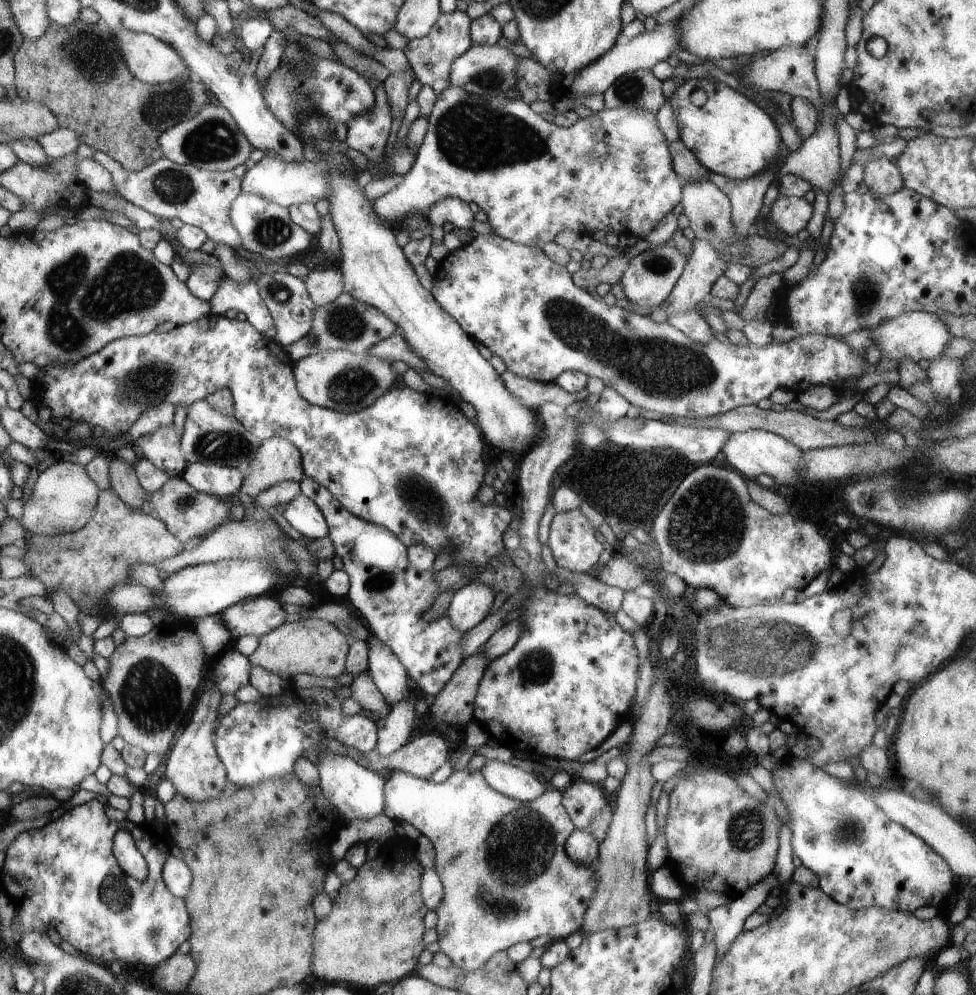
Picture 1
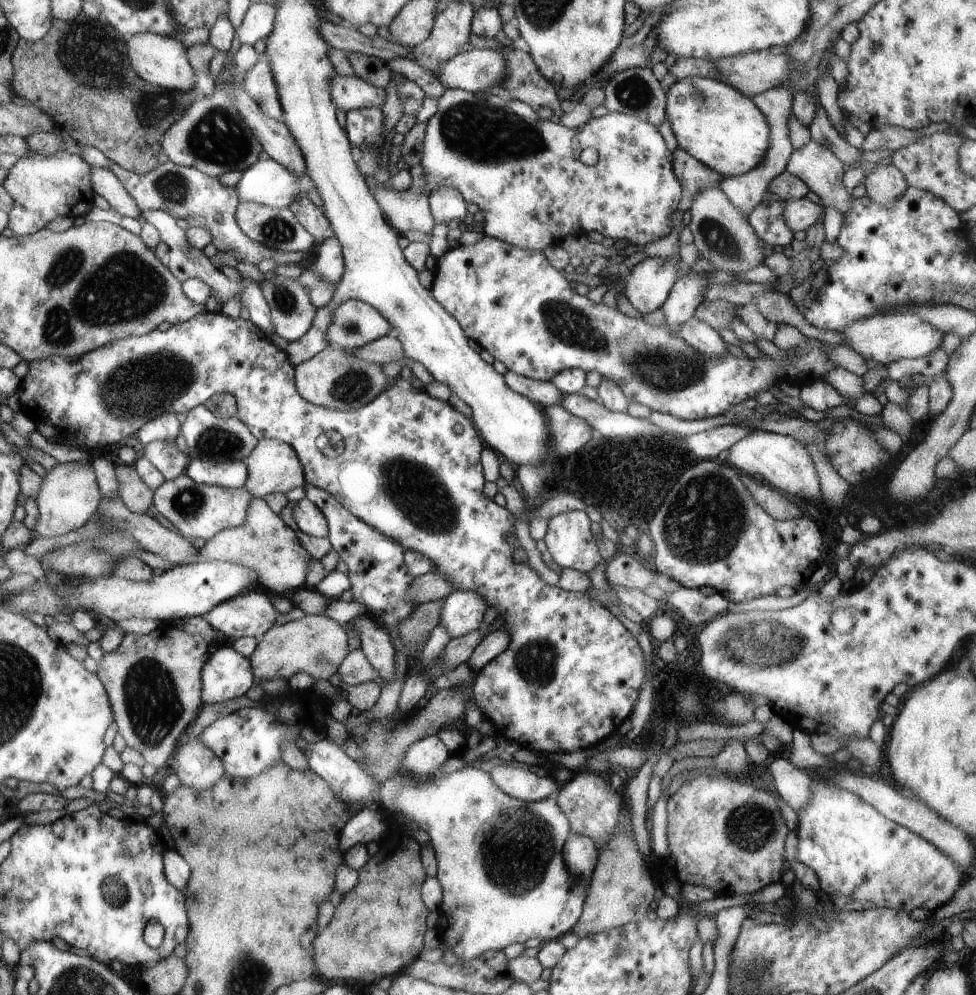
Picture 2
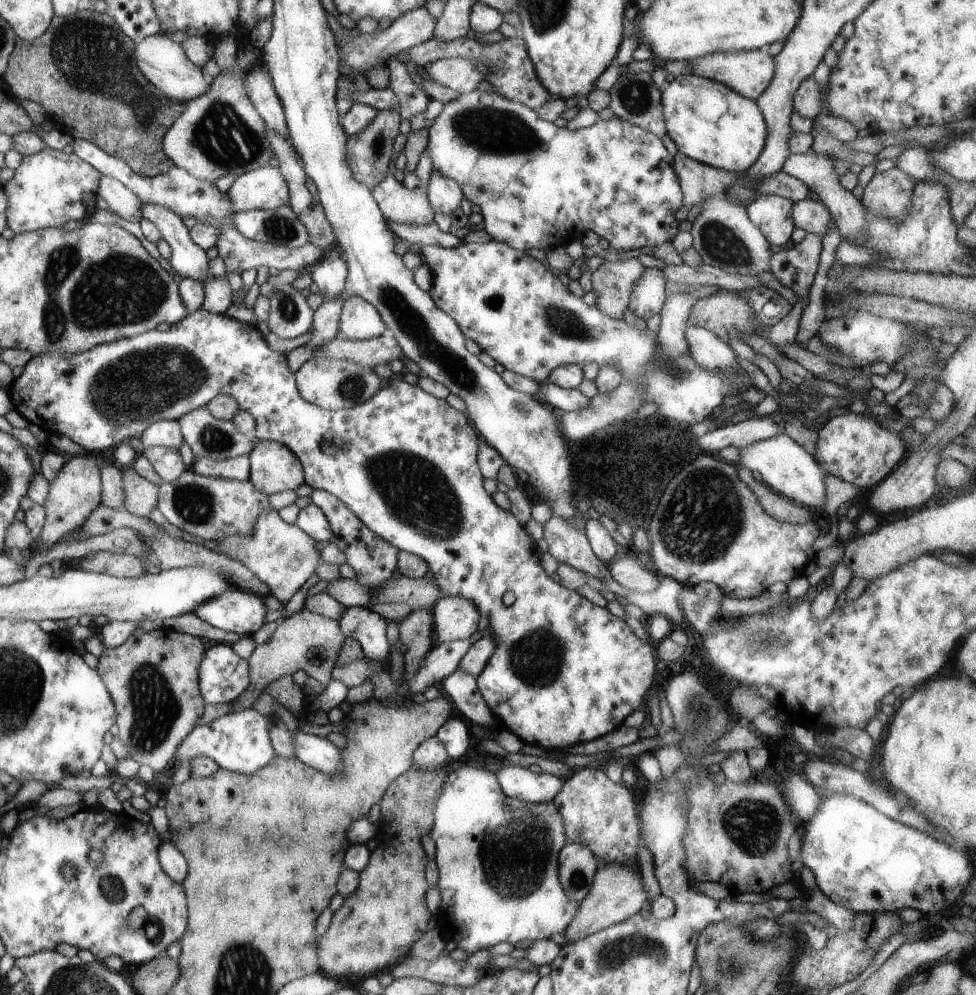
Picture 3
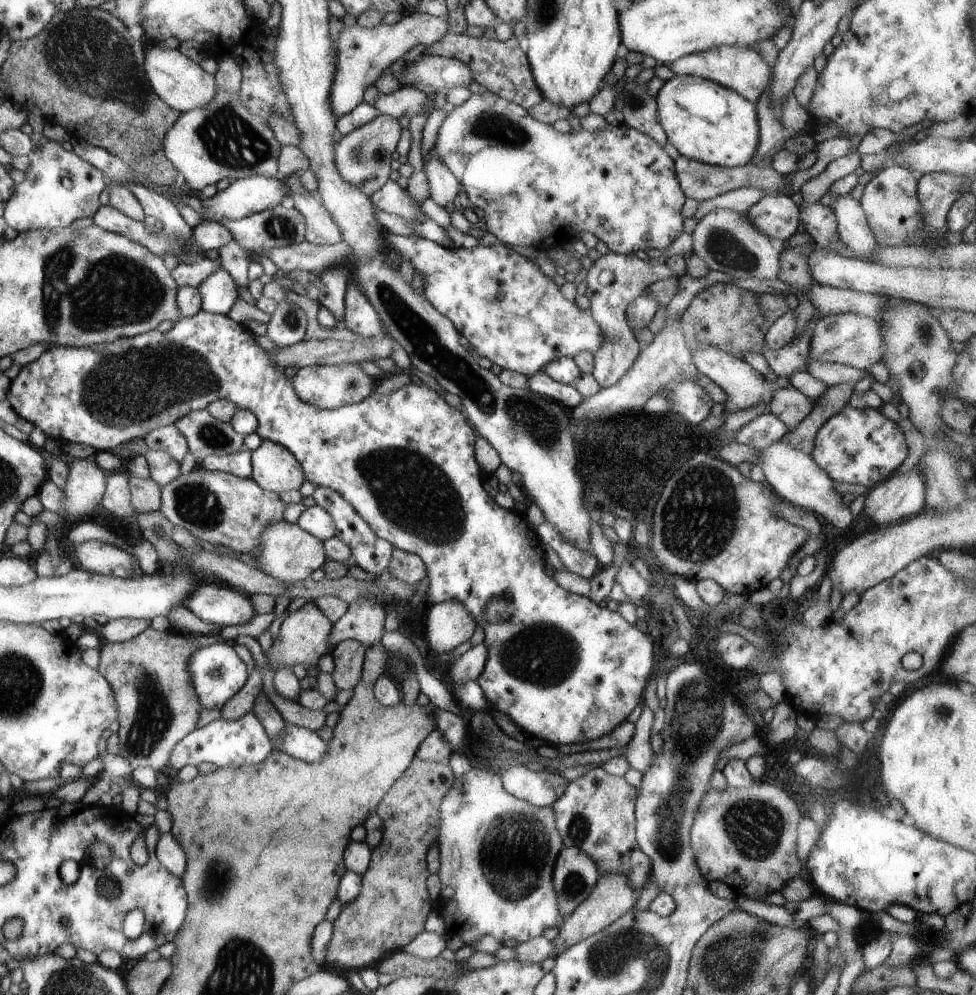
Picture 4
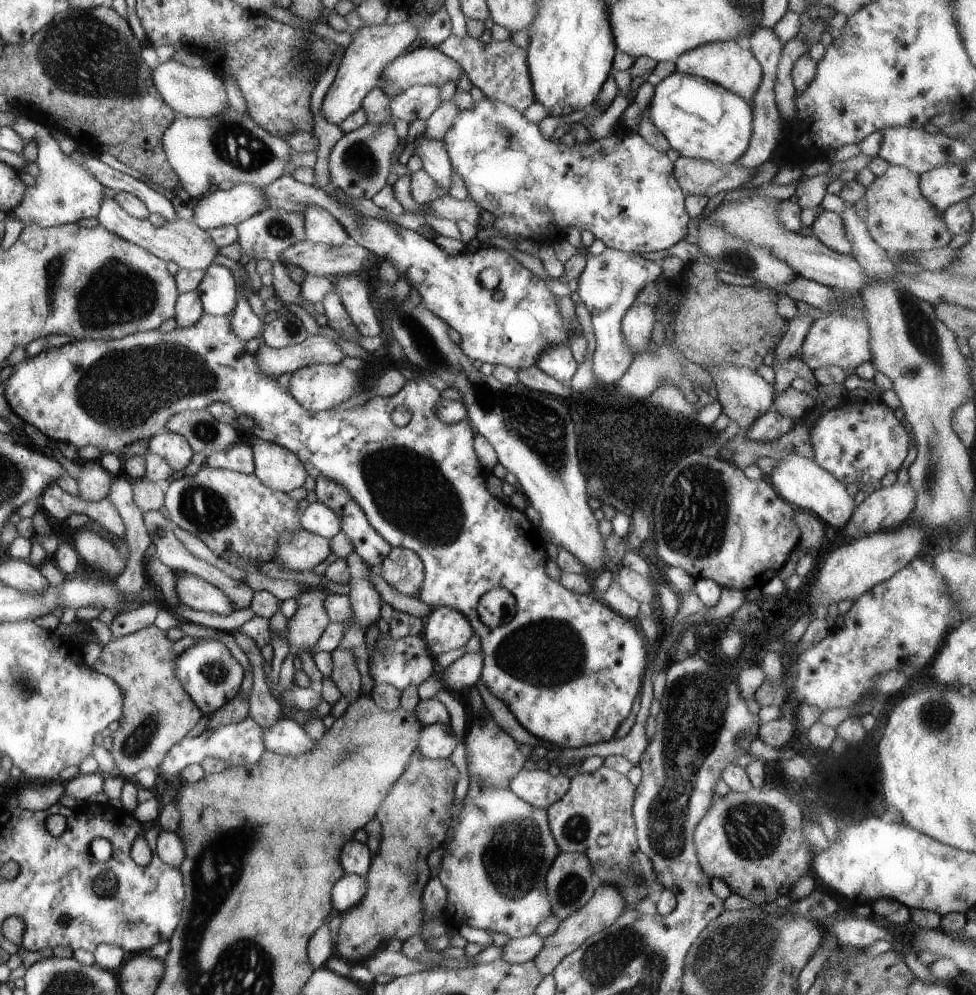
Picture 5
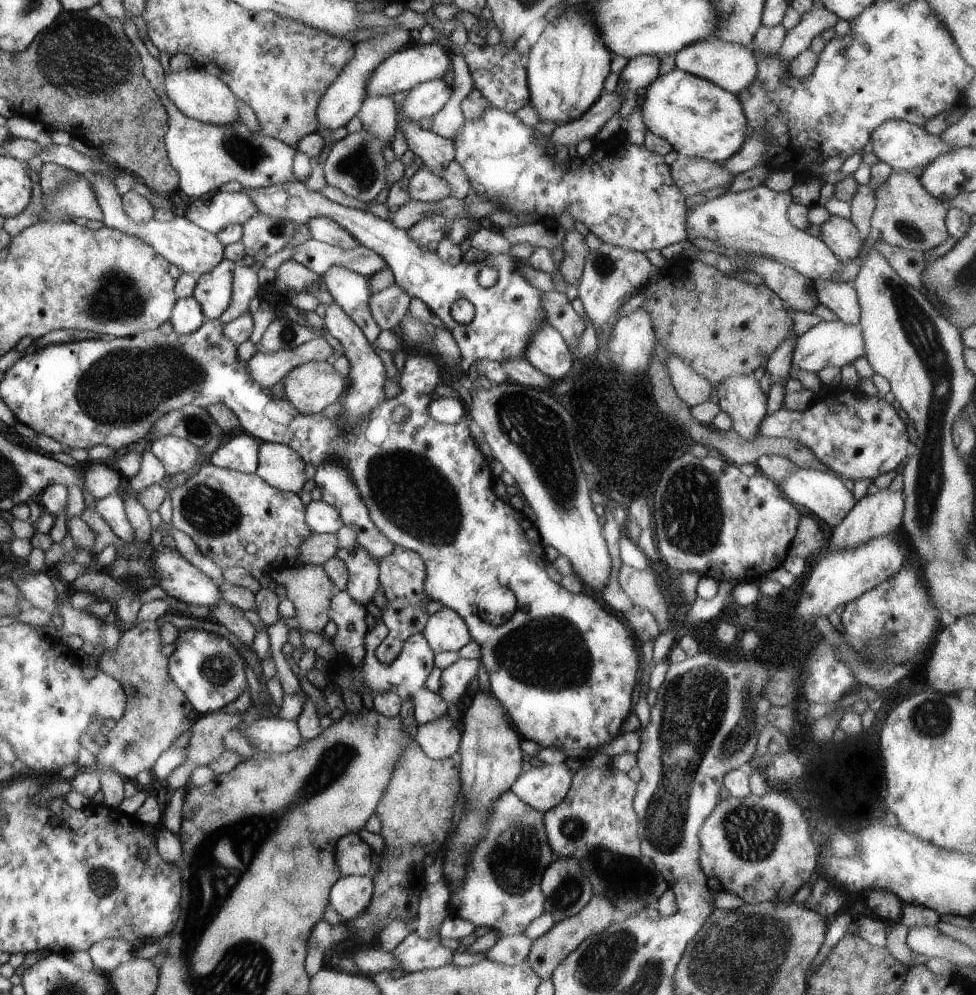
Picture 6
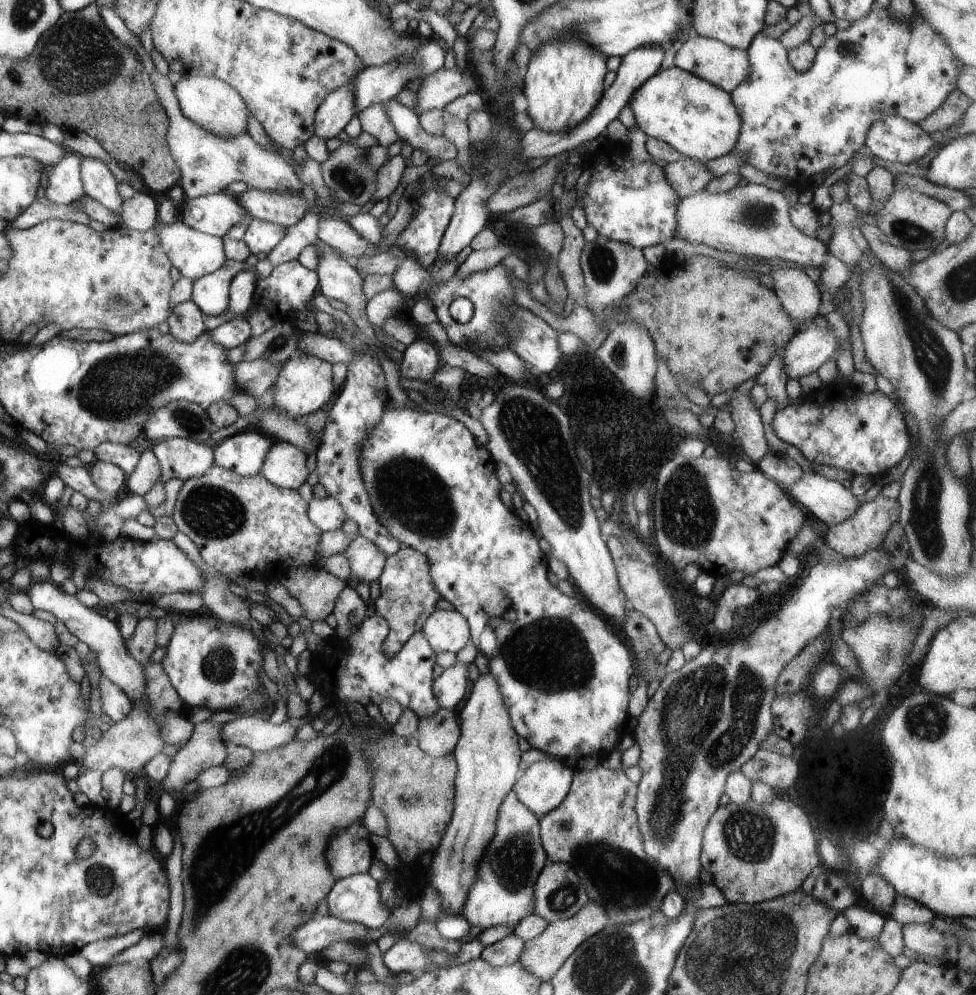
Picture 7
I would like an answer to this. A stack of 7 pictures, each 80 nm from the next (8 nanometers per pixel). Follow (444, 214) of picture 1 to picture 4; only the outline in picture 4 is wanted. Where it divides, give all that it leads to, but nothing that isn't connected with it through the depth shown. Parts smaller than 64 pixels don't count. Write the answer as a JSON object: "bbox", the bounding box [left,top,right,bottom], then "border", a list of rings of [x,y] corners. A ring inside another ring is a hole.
{"bbox":[423,148,462,210],"border":[[[434,148],[427,152],[423,171],[428,179],[429,197],[438,206],[449,210],[450,204],[456,201],[456,196],[458,196],[462,185]]]}

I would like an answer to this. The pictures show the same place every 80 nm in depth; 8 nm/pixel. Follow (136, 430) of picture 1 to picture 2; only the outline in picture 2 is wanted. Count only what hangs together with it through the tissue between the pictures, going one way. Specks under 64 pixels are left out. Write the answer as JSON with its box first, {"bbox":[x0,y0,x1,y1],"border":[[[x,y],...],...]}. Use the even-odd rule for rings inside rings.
{"bbox":[135,413,182,446],"border":[[[166,413],[149,420],[142,428],[135,432],[136,438],[146,446],[154,441],[174,443],[181,432],[182,418],[174,413]]]}

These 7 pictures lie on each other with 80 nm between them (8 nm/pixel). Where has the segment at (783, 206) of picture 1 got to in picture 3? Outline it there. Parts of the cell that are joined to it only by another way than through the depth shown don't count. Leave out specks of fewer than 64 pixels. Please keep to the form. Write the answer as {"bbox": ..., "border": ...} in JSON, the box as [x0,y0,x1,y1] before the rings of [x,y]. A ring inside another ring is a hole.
{"bbox":[793,198,833,239],"border":[[[810,198],[793,204],[793,223],[812,233],[821,239],[828,234],[829,225],[833,223],[832,215],[828,207],[822,201],[814,201]]]}

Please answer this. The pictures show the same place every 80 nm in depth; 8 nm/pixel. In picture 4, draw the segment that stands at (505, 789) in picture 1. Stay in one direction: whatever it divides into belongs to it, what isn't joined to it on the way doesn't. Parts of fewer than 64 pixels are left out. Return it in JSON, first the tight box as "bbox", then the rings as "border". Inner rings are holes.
{"bbox":[499,764,568,807],"border":[[[524,764],[506,769],[499,775],[503,787],[516,798],[537,807],[550,807],[566,790],[568,782],[552,769],[532,771]]]}

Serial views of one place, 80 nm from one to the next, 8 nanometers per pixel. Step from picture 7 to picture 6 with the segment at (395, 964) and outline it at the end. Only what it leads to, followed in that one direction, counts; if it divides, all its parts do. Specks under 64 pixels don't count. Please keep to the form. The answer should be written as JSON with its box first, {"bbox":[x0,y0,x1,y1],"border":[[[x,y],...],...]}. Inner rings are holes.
{"bbox":[388,932,454,973],"border":[[[415,932],[408,934],[396,948],[388,950],[401,965],[405,973],[450,965],[454,949],[441,946],[441,939],[435,936],[429,941],[421,939]]]}

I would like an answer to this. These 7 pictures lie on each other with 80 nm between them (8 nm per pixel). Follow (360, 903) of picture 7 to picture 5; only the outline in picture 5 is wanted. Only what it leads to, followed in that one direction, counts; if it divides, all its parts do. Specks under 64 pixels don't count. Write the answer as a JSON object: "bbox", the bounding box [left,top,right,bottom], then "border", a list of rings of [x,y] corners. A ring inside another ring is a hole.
{"bbox":[331,873,367,914],"border":[[[345,873],[337,880],[331,890],[331,901],[333,908],[338,914],[344,914],[354,908],[367,892],[365,877]]]}

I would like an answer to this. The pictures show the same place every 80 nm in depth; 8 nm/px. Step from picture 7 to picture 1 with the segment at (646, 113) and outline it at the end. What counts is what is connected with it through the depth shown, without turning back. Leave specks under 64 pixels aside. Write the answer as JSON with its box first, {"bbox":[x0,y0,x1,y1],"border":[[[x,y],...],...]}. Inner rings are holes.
{"bbox":[667,79,784,180],"border":[[[688,79],[676,86],[667,102],[673,108],[680,141],[711,173],[744,180],[779,163],[784,144],[778,126],[745,93],[710,79]],[[694,90],[706,92],[707,101],[703,106],[698,107],[690,100]]]}

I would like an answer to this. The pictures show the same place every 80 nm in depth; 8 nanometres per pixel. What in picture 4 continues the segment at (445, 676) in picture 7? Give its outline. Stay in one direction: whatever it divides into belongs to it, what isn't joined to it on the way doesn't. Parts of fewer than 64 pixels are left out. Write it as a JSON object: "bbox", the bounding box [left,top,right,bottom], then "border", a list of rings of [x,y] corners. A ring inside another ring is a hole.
{"bbox":[450,643,488,683],"border":[[[484,643],[471,647],[450,665],[450,676],[456,683],[476,681],[484,670],[488,651]]]}

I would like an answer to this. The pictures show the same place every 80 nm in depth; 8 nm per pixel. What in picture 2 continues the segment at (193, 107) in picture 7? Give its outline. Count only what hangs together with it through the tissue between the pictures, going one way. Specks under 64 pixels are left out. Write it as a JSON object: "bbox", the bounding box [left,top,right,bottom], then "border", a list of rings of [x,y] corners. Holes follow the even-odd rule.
{"bbox":[126,33,197,93],"border":[[[140,33],[126,39],[130,52],[130,62],[145,81],[158,85],[163,89],[190,93],[197,91],[194,69],[186,57],[186,47],[176,37],[157,35],[154,33]]]}

